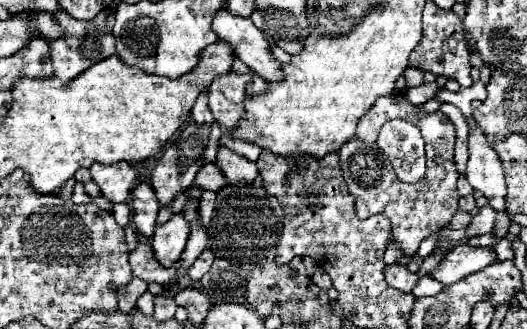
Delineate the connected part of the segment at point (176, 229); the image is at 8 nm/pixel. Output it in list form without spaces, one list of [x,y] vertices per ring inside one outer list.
[[[172,214],[172,218],[166,224],[156,226],[152,236],[152,250],[160,266],[170,268],[176,262],[176,258],[180,258],[186,240],[188,240],[188,222],[184,222],[180,214]]]

